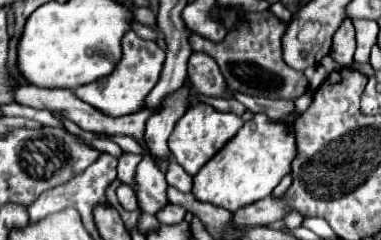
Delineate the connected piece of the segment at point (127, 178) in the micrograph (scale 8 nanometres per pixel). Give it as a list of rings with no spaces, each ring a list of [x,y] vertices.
[[[123,153],[121,157],[119,157],[119,167],[117,167],[117,171],[119,171],[119,179],[123,181],[123,183],[129,183],[133,189],[135,189],[135,165],[139,165],[139,157],[141,155],[133,155],[133,153]]]

